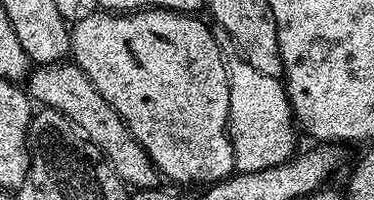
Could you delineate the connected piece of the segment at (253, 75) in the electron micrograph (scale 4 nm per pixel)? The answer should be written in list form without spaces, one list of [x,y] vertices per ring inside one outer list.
[[[214,26],[212,30],[222,53],[228,54],[225,70],[228,77],[228,125],[234,170],[238,173],[254,173],[281,165],[294,156],[298,148],[297,125],[284,84],[278,78],[263,75],[240,56],[231,53],[235,46],[221,26]]]

